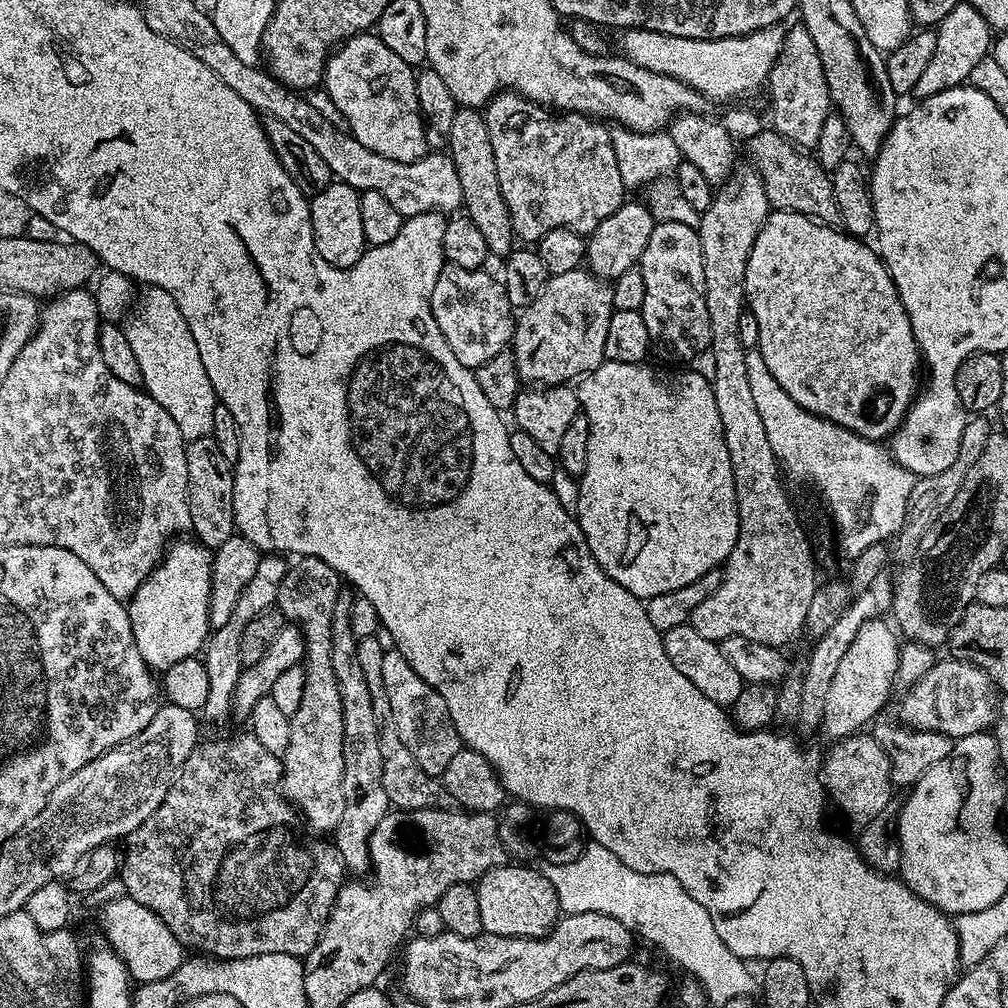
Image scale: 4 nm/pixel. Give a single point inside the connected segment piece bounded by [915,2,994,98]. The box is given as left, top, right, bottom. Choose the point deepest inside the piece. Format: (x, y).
(963, 38)

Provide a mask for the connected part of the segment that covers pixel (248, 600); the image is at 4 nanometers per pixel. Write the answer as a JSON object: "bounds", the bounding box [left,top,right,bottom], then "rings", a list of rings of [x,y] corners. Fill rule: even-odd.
{"bounds":[202,554,290,720],"rings":[[[280,554],[261,555],[258,570],[254,570],[254,578],[246,582],[246,590],[242,598],[238,598],[238,606],[234,606],[234,614],[230,614],[230,622],[226,622],[226,626],[215,629],[202,649],[202,661],[209,678],[209,689],[202,715],[208,720],[229,719],[235,687],[238,686],[239,676],[246,667],[240,653],[242,630],[246,630],[246,626],[250,626],[250,622],[254,622],[258,614],[269,611],[275,605],[278,590],[282,586],[282,578],[286,578],[290,567],[289,561],[286,562],[284,559],[285,557]]]}

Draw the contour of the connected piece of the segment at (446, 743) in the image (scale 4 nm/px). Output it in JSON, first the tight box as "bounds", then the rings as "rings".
{"bounds":[382,651,462,777],"rings":[[[385,651],[382,658],[382,678],[386,681],[386,694],[390,698],[390,710],[394,718],[394,726],[398,730],[398,738],[402,738],[402,746],[410,750],[414,762],[426,774],[443,777],[446,766],[450,766],[450,758],[458,754],[462,741],[454,722],[450,718],[450,710],[446,710],[446,702],[442,702],[442,694],[438,694],[406,662],[401,652]]]}

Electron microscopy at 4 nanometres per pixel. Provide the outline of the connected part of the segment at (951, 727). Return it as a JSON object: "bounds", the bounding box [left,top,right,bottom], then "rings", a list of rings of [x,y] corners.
{"bounds":[900,659,997,738],"rings":[[[937,659],[919,682],[911,685],[900,704],[905,725],[917,732],[937,732],[949,738],[978,734],[991,729],[996,719],[997,693],[992,679],[967,660]]]}

